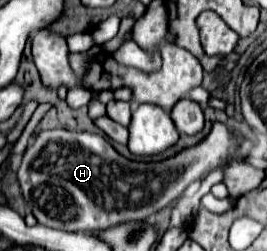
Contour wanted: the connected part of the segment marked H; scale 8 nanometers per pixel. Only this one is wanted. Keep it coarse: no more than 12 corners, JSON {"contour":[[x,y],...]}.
{"contour":[[215,122],[171,160],[133,162],[101,134],[45,130],[17,170],[41,226],[145,220],[225,164]]}

